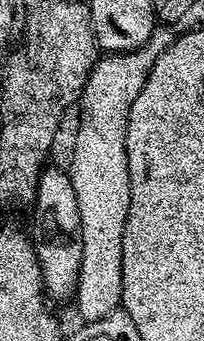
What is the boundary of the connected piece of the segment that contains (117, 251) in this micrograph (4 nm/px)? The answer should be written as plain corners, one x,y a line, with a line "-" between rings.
158,26
145,46
137,51
109,53
98,58
89,70
89,80
81,91
81,124
77,127
73,160
67,164
69,180
79,197
79,217
83,237
83,261
75,292
77,311
86,324
107,317
121,306
123,293
123,229
129,216
131,185
127,169
127,117
139,89
147,81
155,61
172,45
174,32

